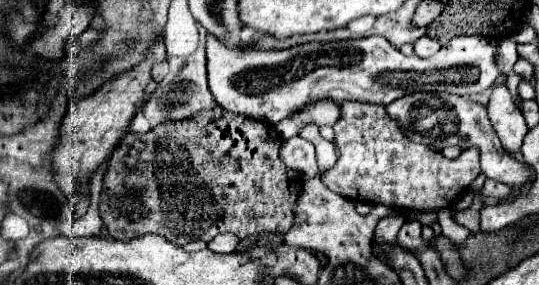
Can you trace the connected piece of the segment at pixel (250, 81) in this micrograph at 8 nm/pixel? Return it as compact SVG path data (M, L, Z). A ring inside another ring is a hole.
M208 33L206 35L208 87L212 89L218 107L276 125L280 123L280 119L294 115L294 111L298 111L300 107L306 107L308 103L316 103L320 99L388 105L404 95L412 95L418 91L444 91L456 95L482 93L488 87L492 87L494 81L502 75L496 63L498 45L500 45L498 39L488 39L480 35L454 37L436 55L422 59L416 55L404 57L396 47L388 43L388 39L380 35L372 35L364 39L348 39L348 41L330 41L330 43L306 43L282 51L252 51L252 49L238 51L238 49L228 49L220 39L214 39L214 35Z

